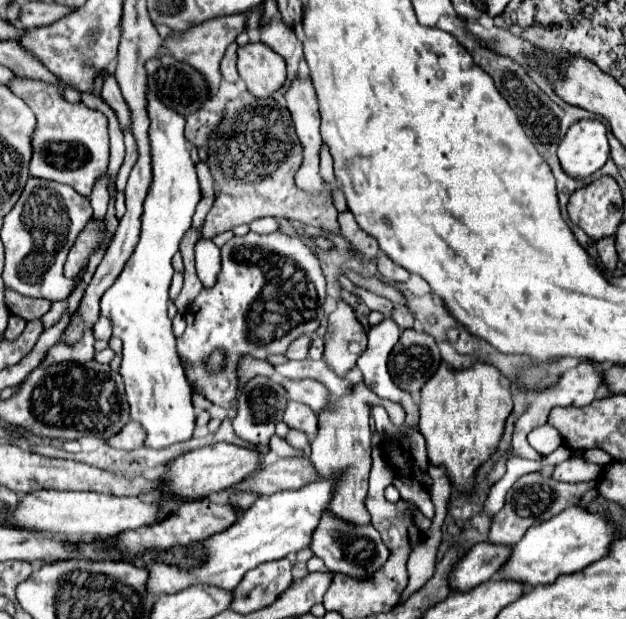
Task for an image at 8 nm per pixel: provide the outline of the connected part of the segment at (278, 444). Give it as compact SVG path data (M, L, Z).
M274 434L270 441L270 450L263 456L263 459L266 462L264 466L274 464L274 462L280 460L280 458L292 456L304 456L304 453L292 448L284 439Z

